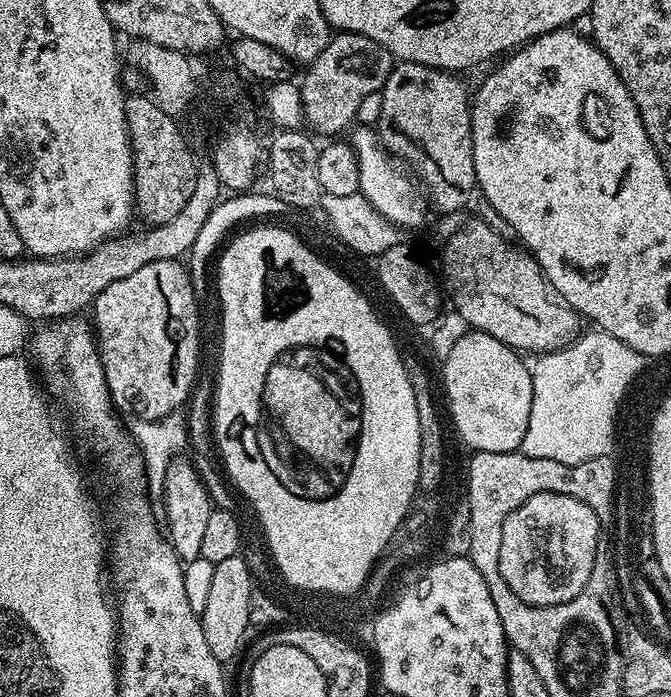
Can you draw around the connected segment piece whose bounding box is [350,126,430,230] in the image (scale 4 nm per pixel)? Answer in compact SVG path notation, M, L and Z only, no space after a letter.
M356 126L351 129L350 143L356 151L360 174L360 191L389 220L401 229L420 228L430 213L430 204L418 183L417 177L410 171L399 156L392 155L380 142L380 137L371 127Z

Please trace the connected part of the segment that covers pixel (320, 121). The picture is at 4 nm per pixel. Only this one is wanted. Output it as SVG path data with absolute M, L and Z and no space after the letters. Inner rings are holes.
M353 32L335 33L321 54L305 69L305 76L299 83L302 98L305 125L314 128L318 133L330 138L341 135L344 128L349 129L356 120L358 108L365 97L381 91L385 80L394 67L394 57L382 46L378 46L373 39Z

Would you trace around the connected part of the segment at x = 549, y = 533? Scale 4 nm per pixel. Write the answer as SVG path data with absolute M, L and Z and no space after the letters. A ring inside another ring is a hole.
M539 492L515 508L507 516L499 543L499 572L503 580L524 602L530 605L560 605L572 601L587 589L600 546L602 524L594 509L570 495ZM580 528L572 534L580 536L580 542L556 542L556 530Z

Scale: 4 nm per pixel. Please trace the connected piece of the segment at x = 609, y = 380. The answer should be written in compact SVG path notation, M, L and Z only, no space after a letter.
M585 331L583 335L559 348L557 352L545 352L535 357L536 365L531 365L532 409L530 422L526 426L522 451L534 458L550 458L563 464L581 464L590 458L609 455L613 450L612 439L618 436L616 411L628 392L628 387L643 370L646 358L626 342L614 338L609 332Z

